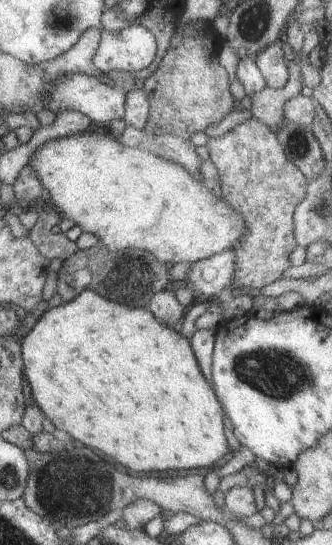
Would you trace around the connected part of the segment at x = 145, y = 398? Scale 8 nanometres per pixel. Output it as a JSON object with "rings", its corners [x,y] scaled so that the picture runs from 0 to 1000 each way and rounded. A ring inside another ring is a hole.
{"rings":[[[253,532],[229,549],[190,554],[172,563],[151,565],[120,580],[114,591],[66,622],[69,686],[84,699],[99,736],[120,749],[133,765],[145,765],[169,787],[187,787],[211,798],[220,813],[241,813],[277,822],[340,850],[361,850],[380,862],[419,870],[500,870],[503,864],[560,864],[596,857],[633,857],[669,839],[693,837],[693,820],[675,800],[675,758],[669,743],[627,695],[614,692],[575,629],[530,609],[524,602],[494,596],[446,567],[386,563],[355,554],[331,552],[277,532]]]}

